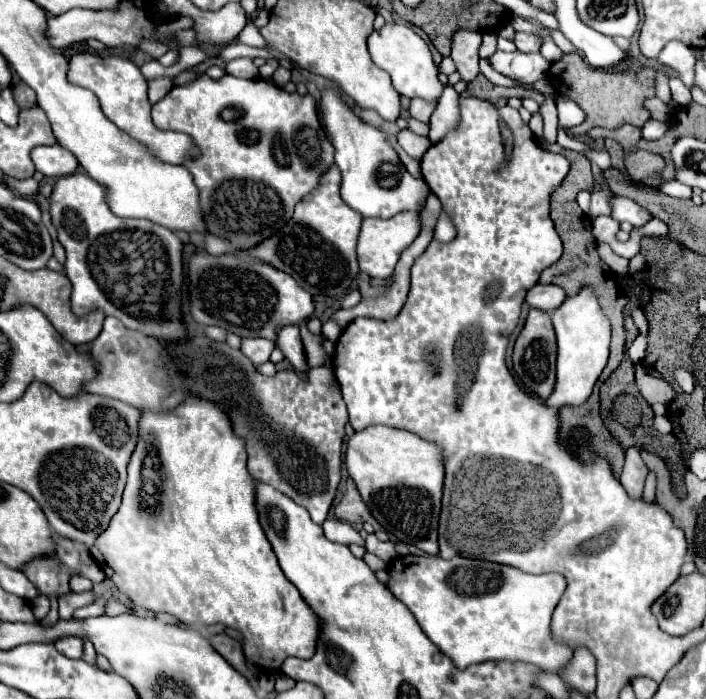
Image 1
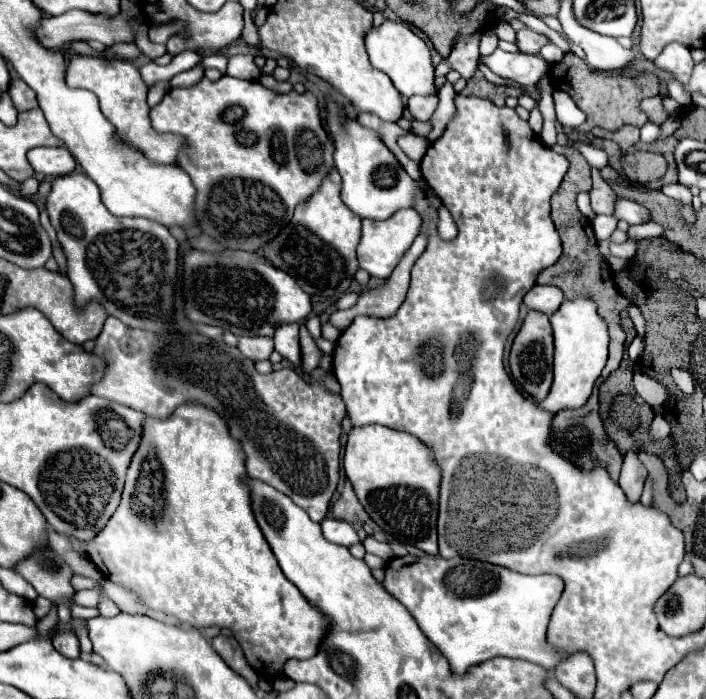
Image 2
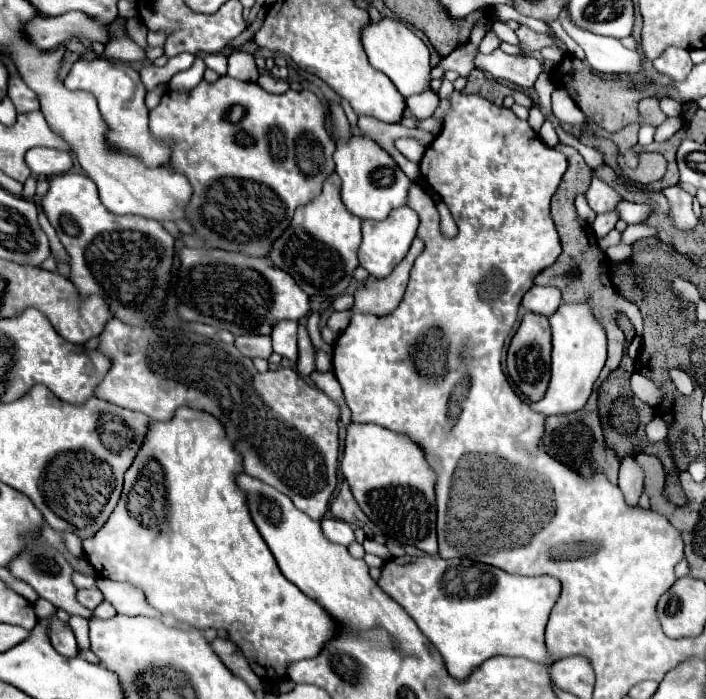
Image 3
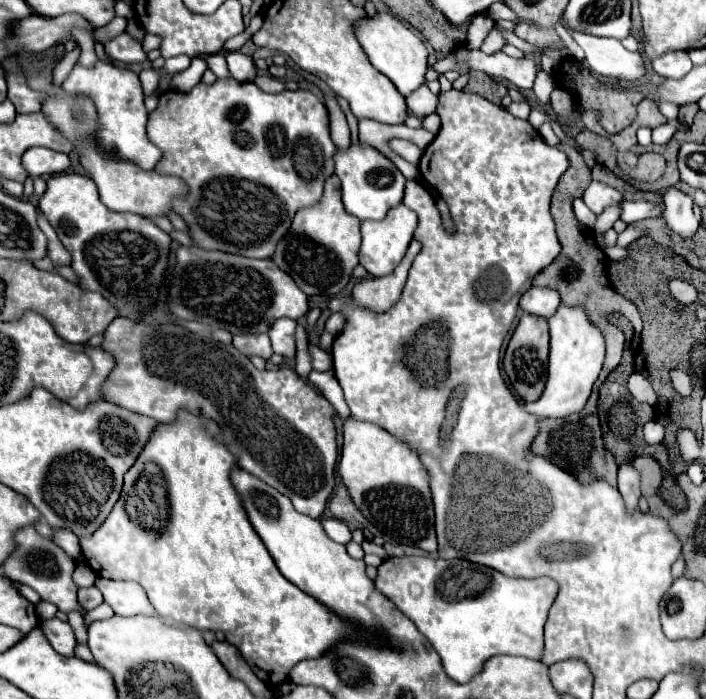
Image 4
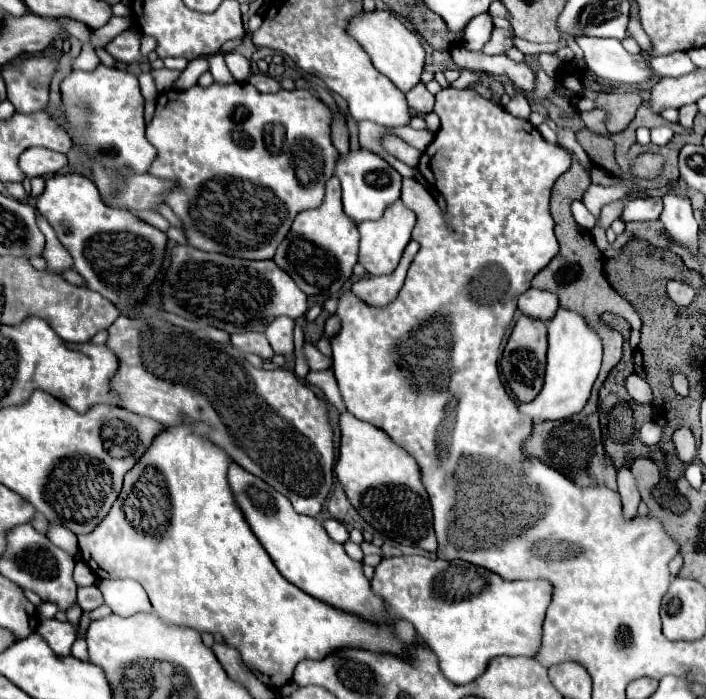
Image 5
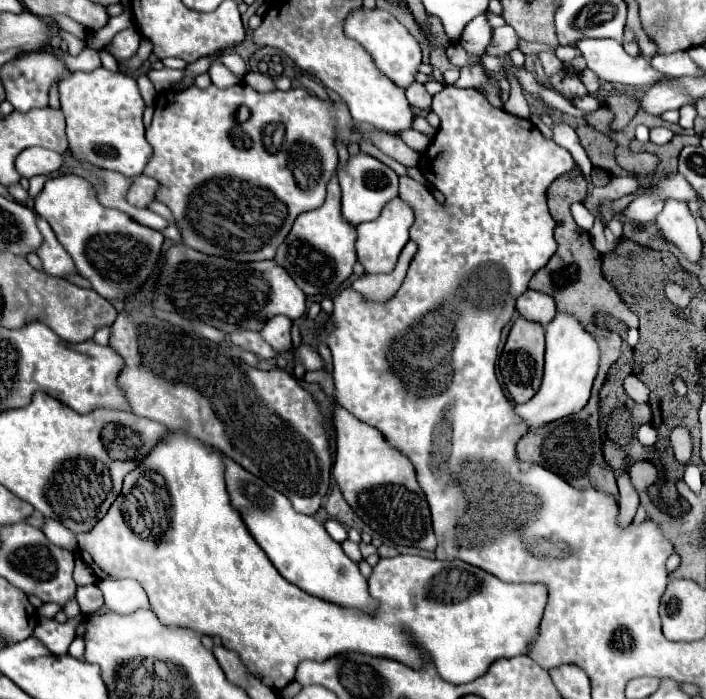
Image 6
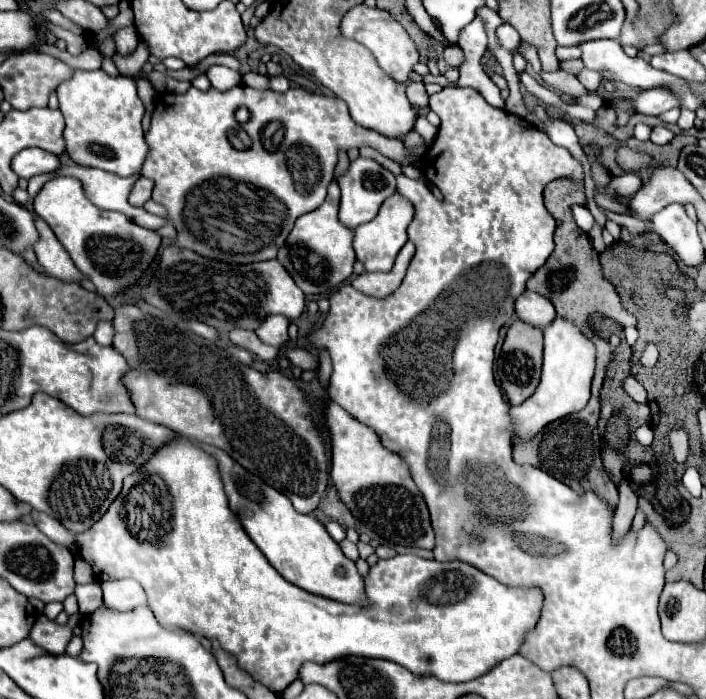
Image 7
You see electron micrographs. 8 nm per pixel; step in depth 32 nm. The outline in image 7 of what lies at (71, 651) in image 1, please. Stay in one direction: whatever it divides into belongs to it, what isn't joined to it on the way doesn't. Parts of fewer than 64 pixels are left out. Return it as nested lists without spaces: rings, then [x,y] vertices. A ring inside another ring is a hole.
[[[78,614],[70,616],[66,626],[60,626],[54,620],[48,620],[46,616],[38,616],[30,630],[28,640],[32,640],[36,646],[44,648],[50,654],[64,654],[64,648],[72,636],[72,630],[76,624],[78,624]]]

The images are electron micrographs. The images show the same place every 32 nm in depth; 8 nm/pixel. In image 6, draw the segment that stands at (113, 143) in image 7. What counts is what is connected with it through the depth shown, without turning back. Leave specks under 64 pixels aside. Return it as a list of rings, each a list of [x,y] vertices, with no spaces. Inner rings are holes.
[[[96,68],[92,72],[72,72],[58,84],[58,92],[60,110],[66,118],[68,150],[76,160],[104,170],[114,170],[124,176],[142,174],[152,148],[144,138],[144,102],[132,74],[112,74],[104,68]]]

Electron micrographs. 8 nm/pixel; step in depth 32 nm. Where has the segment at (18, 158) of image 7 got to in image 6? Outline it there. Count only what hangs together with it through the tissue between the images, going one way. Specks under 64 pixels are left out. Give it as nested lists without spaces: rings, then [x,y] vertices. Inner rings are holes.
[[[28,148],[22,150],[16,158],[16,170],[24,178],[32,178],[38,174],[52,174],[62,166],[62,156],[46,150],[46,148]]]

